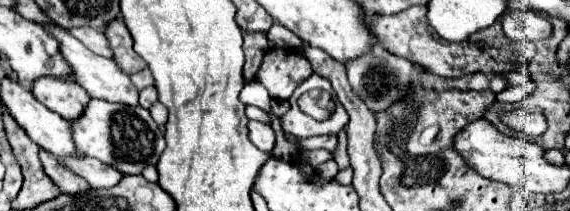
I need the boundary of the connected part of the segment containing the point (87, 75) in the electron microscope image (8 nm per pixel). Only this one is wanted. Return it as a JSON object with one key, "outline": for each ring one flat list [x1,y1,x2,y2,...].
{"outline":[[47,24,45,28,47,28,47,32,55,34,55,38,59,40,61,52,63,52,65,60,71,64,71,68,75,72,77,84,83,86,91,98,99,98,99,100,107,100,107,102,119,102,119,104,127,104,127,106,139,106,137,88,129,80,129,76,123,70,119,70,119,66,115,64,115,60,103,58,99,54,93,54,89,48,85,48,83,44,79,44,79,40,75,40,67,30,63,30,59,26]]}

